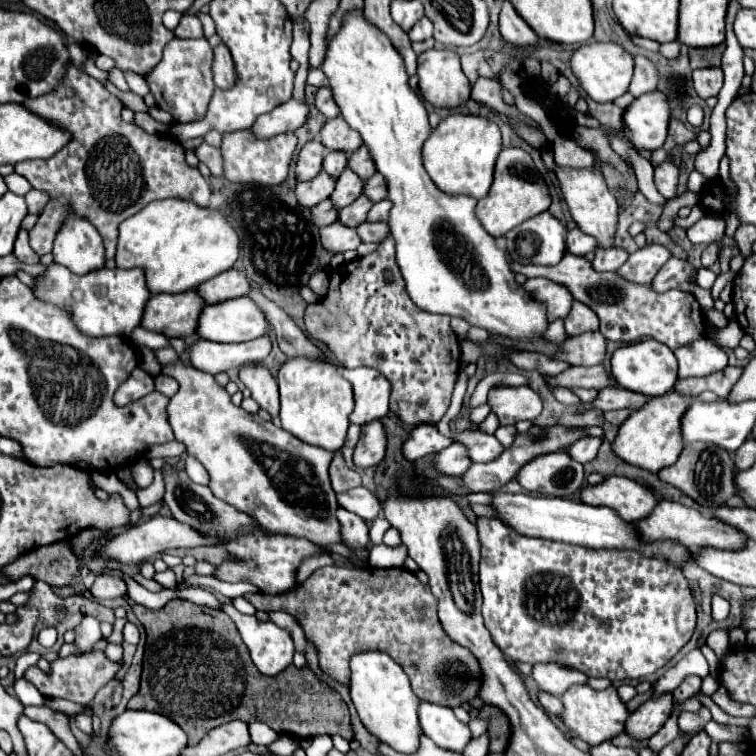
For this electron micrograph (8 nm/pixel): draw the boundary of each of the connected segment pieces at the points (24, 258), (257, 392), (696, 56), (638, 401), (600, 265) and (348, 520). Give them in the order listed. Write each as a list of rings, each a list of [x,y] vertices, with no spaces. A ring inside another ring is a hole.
[[[20,229],[14,245],[14,255],[18,257],[20,263],[40,263],[40,255],[30,247],[28,243],[28,231]]]
[[[242,367],[240,381],[252,391],[252,399],[266,409],[272,417],[278,417],[280,411],[280,395],[276,387],[276,379],[270,375],[266,367]]]
[[[724,45],[708,47],[708,49],[690,49],[690,65],[692,69],[700,67],[720,67],[720,59],[724,53]]]
[[[612,385],[600,391],[598,399],[592,403],[594,407],[600,407],[602,411],[610,411],[610,409],[630,409],[630,411],[638,411],[644,403],[648,401],[646,395],[628,391],[620,385]]]
[[[608,247],[608,251],[596,251],[592,267],[596,271],[618,271],[628,259],[628,251],[622,247]]]
[[[340,507],[336,511],[336,517],[342,525],[342,541],[348,547],[370,547],[370,539],[368,539],[368,525],[362,517],[346,511],[344,507]]]

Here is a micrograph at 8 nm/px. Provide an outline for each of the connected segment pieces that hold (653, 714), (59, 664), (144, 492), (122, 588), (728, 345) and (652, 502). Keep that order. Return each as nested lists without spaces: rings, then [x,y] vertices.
[[[672,693],[660,695],[660,699],[652,697],[650,701],[642,703],[626,721],[626,733],[636,739],[652,737],[670,717],[672,713]]]
[[[88,651],[88,653],[82,653],[82,655],[72,655],[72,657],[66,657],[66,659],[56,659],[50,663],[50,673],[44,673],[38,665],[32,665],[24,677],[34,683],[38,687],[38,691],[44,695],[44,697],[62,697],[62,699],[70,699],[70,701],[76,701],[76,703],[84,703],[84,705],[90,705],[94,695],[98,693],[100,687],[104,687],[110,679],[114,679],[114,675],[120,671],[122,667],[122,661],[110,661],[106,657],[104,651]]]
[[[156,469],[154,471],[154,481],[152,481],[151,485],[137,491],[136,495],[139,505],[142,505],[142,507],[148,507],[148,505],[160,501],[164,497],[164,471]]]
[[[98,575],[92,589],[90,589],[90,593],[96,599],[116,599],[116,597],[126,593],[126,583],[124,583],[122,577]]]
[[[730,321],[724,329],[718,329],[718,333],[716,333],[716,345],[724,347],[724,349],[736,349],[738,343],[740,343],[740,339],[742,339],[742,335],[744,335],[742,327],[738,327],[736,321]]]
[[[618,475],[606,477],[600,485],[588,485],[586,489],[582,489],[580,499],[588,505],[612,507],[622,519],[632,523],[646,519],[660,501],[648,487]]]

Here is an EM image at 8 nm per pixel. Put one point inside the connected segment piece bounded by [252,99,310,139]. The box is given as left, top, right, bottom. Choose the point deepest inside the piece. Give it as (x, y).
(290, 116)

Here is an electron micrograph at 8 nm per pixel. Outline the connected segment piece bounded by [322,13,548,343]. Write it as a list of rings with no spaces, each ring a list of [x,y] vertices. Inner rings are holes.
[[[348,15],[340,33],[328,45],[322,71],[330,79],[334,101],[338,103],[342,117],[354,131],[360,133],[364,145],[374,159],[376,171],[382,173],[386,179],[388,199],[392,201],[388,225],[396,241],[396,259],[406,281],[406,291],[410,299],[422,311],[464,319],[474,327],[486,329],[492,337],[506,337],[520,343],[536,343],[544,339],[544,333],[548,329],[546,307],[544,303],[530,299],[524,287],[514,279],[514,271],[508,265],[506,253],[498,247],[498,241],[484,231],[474,213],[476,199],[468,195],[442,193],[424,171],[422,145],[428,139],[432,127],[428,123],[428,113],[422,99],[408,85],[404,61],[400,59],[388,37],[372,27],[364,15]]]

